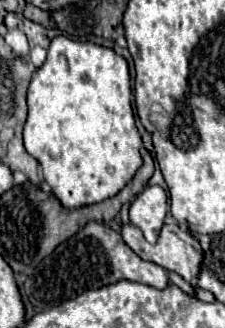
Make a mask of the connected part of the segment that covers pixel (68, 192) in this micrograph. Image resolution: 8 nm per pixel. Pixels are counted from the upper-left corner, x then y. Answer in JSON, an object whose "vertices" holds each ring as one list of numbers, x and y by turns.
{"vertices":[[64,35,54,37,48,47,44,65,36,69,28,87,24,147,40,161,46,183,52,187,54,195,64,207,84,207,116,195,142,165,142,137,136,129,132,111,128,61,110,47,102,47,90,41,74,41]]}

